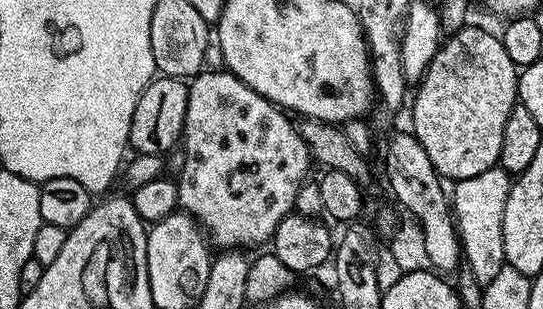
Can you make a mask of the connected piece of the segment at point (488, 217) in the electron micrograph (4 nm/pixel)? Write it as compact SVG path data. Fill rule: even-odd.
M500 165L487 169L475 177L456 180L451 187L451 210L457 226L463 263L479 281L482 289L507 266L503 249L503 209L507 209L507 197L511 176Z

